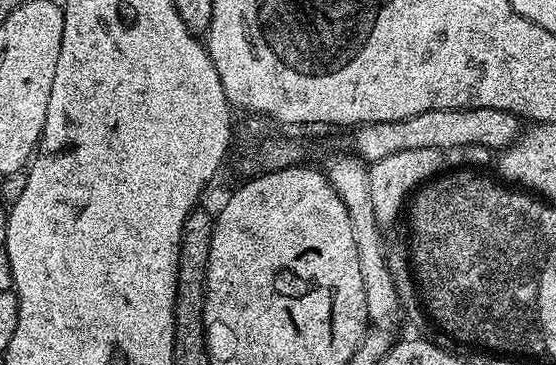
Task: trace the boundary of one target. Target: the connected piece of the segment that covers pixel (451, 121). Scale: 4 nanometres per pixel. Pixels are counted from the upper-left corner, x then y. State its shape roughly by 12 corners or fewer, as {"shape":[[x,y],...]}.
{"shape":[[497,108],[421,112],[354,131],[370,164],[408,148],[504,150],[521,119]]}

